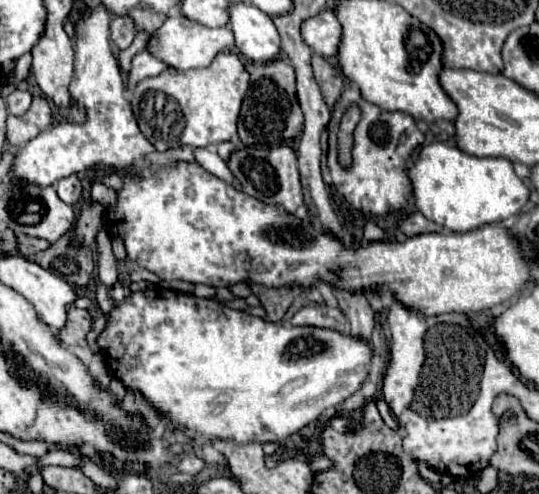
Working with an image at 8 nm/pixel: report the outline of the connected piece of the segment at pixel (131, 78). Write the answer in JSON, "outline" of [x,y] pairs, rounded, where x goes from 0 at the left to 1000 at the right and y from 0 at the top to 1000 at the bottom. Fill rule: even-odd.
{"outline":[[[262,105],[243,126],[243,142],[236,150],[236,182],[243,182],[258,162],[276,158],[276,154],[291,154],[310,138],[314,138],[314,130],[284,117],[276,105]]]}

